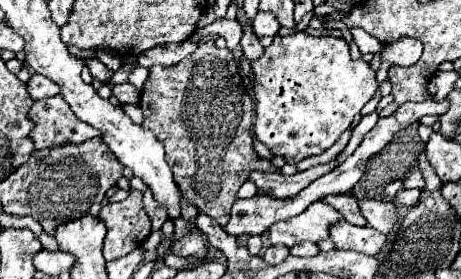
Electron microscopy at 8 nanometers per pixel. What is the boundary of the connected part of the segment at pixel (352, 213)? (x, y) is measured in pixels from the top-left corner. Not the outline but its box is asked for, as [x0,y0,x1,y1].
[321,191,365,225]

